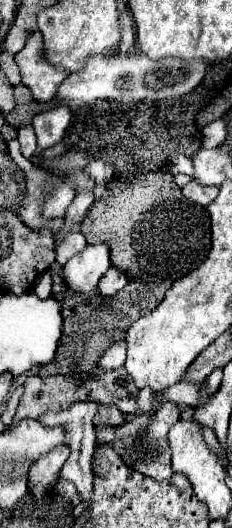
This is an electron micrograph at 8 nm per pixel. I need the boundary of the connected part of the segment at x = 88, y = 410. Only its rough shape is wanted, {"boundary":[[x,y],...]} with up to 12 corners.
{"boundary":[[96,403],[46,413],[42,425],[62,427],[70,457],[60,471],[82,501],[92,493]]}

